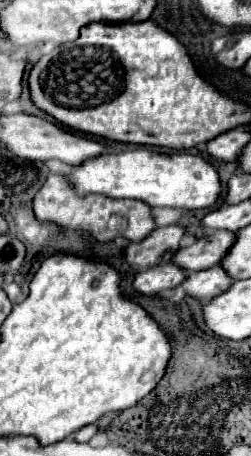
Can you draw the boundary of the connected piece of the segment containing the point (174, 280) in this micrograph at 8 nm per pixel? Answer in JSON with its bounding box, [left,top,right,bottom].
[132,262,184,296]

